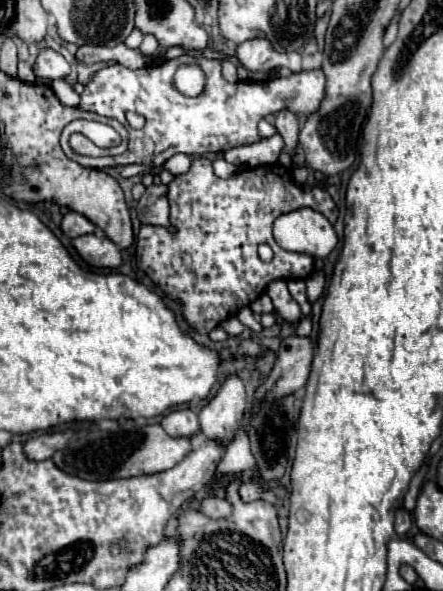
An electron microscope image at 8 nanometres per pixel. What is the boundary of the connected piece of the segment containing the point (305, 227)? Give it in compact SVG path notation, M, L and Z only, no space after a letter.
M299 208L283 214L273 224L275 242L285 250L325 258L337 246L337 234L331 222L311 208Z

